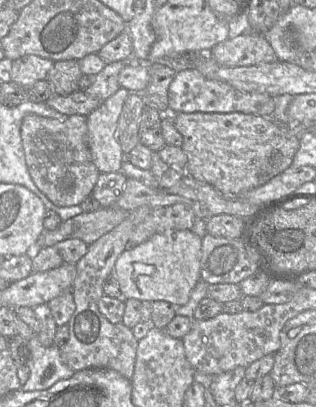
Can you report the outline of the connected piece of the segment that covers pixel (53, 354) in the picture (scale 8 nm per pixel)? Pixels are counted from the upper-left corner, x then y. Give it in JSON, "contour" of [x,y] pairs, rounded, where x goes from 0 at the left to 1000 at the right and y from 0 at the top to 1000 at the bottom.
{"contour":[[[117,826],[92,833],[98,880],[82,899],[92,929],[66,948],[73,961],[149,958],[180,936],[222,929],[237,914],[199,892],[193,857],[174,845],[136,850]]]}

